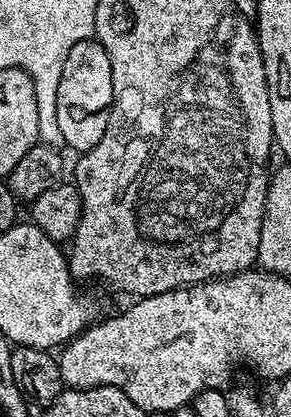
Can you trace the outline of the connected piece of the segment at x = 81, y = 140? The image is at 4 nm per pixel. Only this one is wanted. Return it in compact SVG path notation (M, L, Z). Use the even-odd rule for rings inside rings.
M88 38L72 43L64 51L59 76L59 92L55 100L55 116L59 116L59 132L63 132L66 147L84 152L95 148L107 132L109 108L113 104L113 85L111 84L111 60L103 44Z

